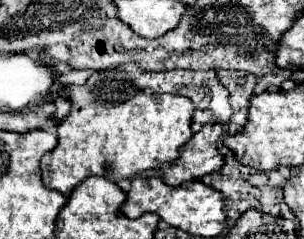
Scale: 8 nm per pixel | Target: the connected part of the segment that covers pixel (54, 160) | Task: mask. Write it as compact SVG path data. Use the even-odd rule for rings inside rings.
M110 79L88 81L86 85L68 85L66 99L72 103L72 111L58 123L58 145L42 157L42 183L54 191L68 195L74 185L86 177L102 175L110 181L132 179L140 171L158 169L164 163L178 159L180 147L192 137L192 113L194 103L180 95L144 95L136 93L124 101L124 85Z

